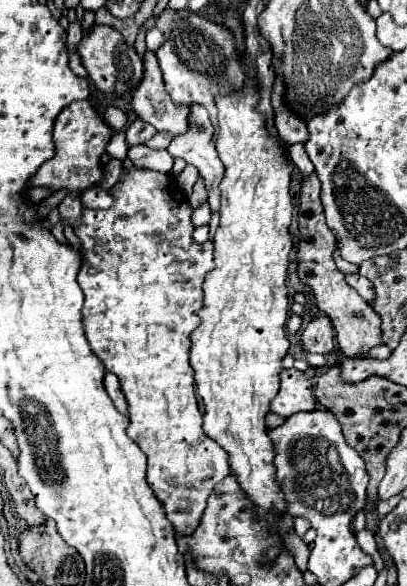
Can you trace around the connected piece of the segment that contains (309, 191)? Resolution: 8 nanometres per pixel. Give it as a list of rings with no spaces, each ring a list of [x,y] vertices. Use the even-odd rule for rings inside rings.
[[[316,175],[302,179],[300,187],[300,209],[298,209],[298,227],[300,227],[300,243],[298,243],[298,277],[314,291],[316,305],[322,313],[332,319],[336,329],[336,339],[340,351],[370,351],[374,347],[384,345],[380,317],[374,309],[344,281],[342,271],[334,265],[332,253],[336,247],[336,239],[324,221],[324,211],[320,205],[320,181]]]

